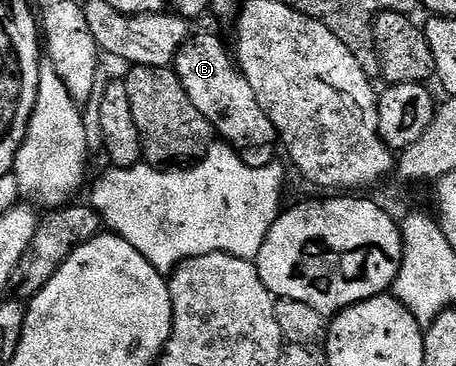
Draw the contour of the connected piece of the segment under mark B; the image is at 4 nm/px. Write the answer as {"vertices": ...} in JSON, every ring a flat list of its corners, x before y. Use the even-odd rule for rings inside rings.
{"vertices":[[204,34,185,41,177,51,174,71,189,97,190,104,208,119,213,131,220,134,225,143,233,147,268,146,277,141,274,124,268,118,268,112,260,104,254,88,244,79,244,73,234,61,233,55,218,42,214,35]]}

